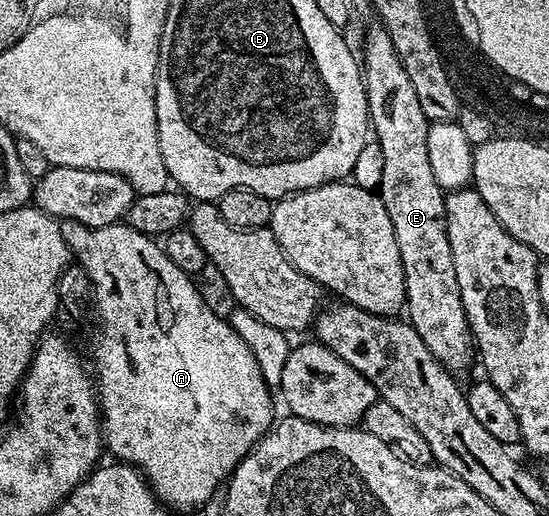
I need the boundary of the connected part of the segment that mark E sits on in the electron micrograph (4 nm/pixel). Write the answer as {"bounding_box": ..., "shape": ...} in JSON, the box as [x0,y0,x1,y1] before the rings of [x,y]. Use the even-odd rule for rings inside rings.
{"bounding_box":[362,23,474,375],"shape":[[[376,23],[364,37],[364,57],[362,53],[362,76],[364,90],[368,100],[368,119],[374,139],[382,147],[383,172],[378,195],[390,215],[390,223],[394,223],[394,235],[398,239],[398,255],[402,255],[404,268],[404,300],[406,302],[407,320],[418,335],[422,335],[422,343],[430,347],[430,355],[438,359],[438,363],[453,375],[460,375],[463,369],[474,365],[474,342],[468,328],[466,311],[462,307],[462,299],[458,291],[458,275],[454,275],[454,255],[450,255],[450,239],[446,231],[444,218],[445,190],[438,187],[434,179],[434,171],[430,171],[430,155],[426,152],[426,135],[429,119],[418,103],[418,94],[410,83],[410,75],[406,75],[406,67],[402,67],[402,59],[398,59],[398,51],[394,51],[394,43],[383,25]]]}

